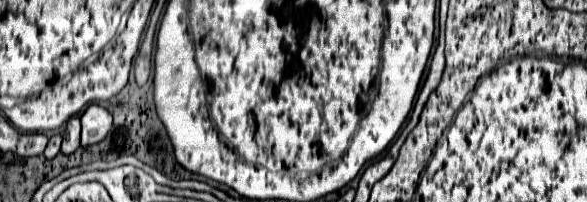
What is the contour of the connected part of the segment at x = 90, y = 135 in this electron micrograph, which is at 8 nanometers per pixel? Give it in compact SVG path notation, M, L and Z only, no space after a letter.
M98 103L88 105L88 109L82 113L80 119L82 119L82 139L80 139L82 147L100 143L112 129L112 115Z

